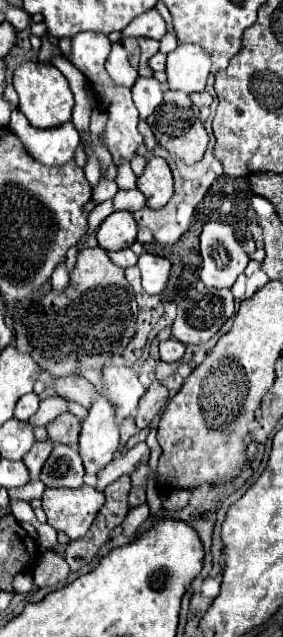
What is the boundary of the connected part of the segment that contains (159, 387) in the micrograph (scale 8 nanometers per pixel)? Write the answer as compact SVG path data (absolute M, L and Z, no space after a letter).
M152 381L152 385L146 389L138 405L138 415L136 415L138 429L148 427L150 421L160 413L160 409L166 403L168 403L168 389L160 381Z

